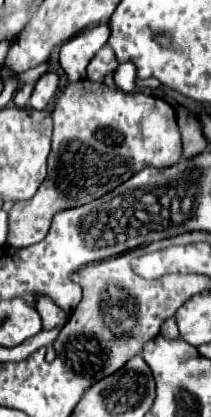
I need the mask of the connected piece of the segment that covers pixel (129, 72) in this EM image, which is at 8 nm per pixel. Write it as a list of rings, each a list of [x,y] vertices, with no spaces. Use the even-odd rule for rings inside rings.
[[[131,62],[119,64],[119,68],[113,72],[113,82],[123,90],[123,92],[141,92],[141,94],[153,94],[153,88],[145,88],[137,84],[137,72]]]

